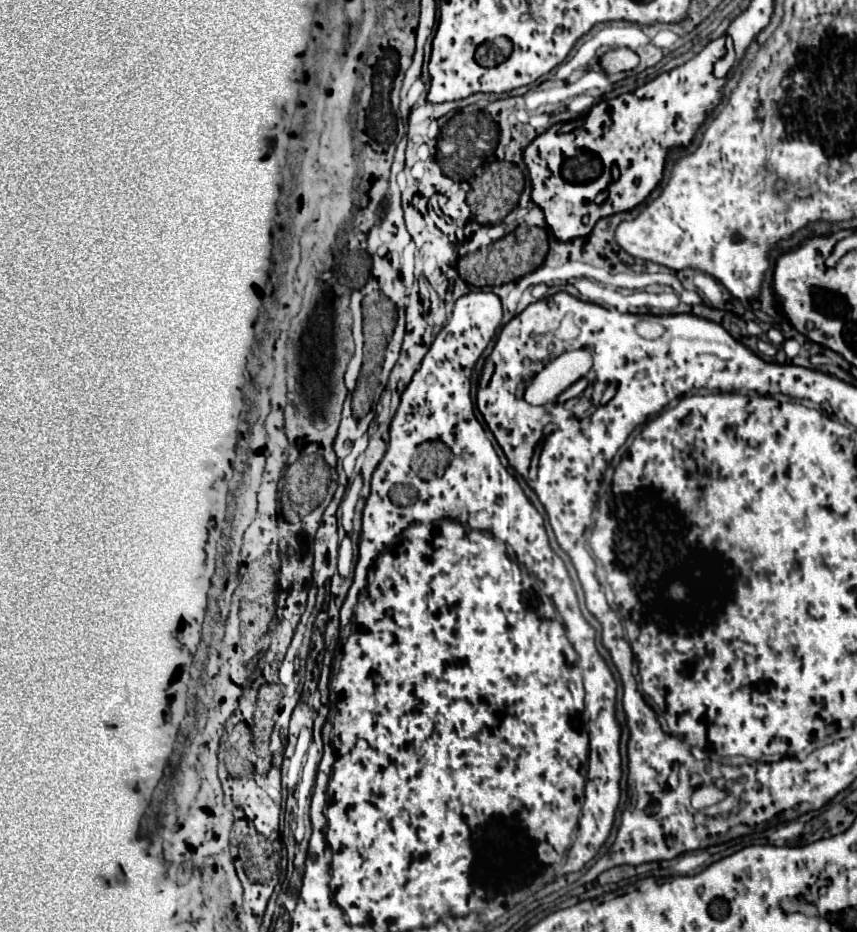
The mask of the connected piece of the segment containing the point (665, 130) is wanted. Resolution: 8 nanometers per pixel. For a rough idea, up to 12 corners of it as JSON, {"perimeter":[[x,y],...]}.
{"perimeter":[[726,37],[526,147],[558,241],[662,179],[722,101]]}

